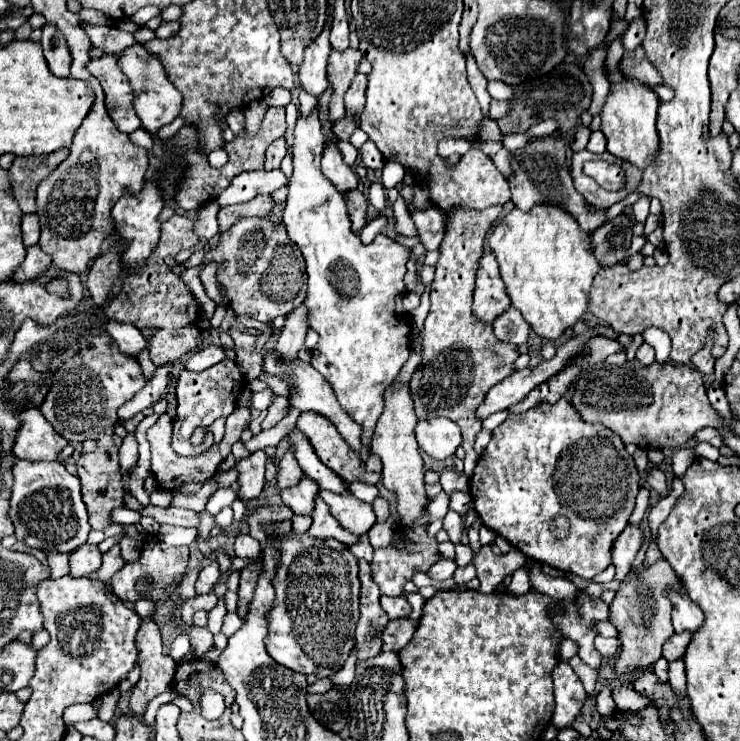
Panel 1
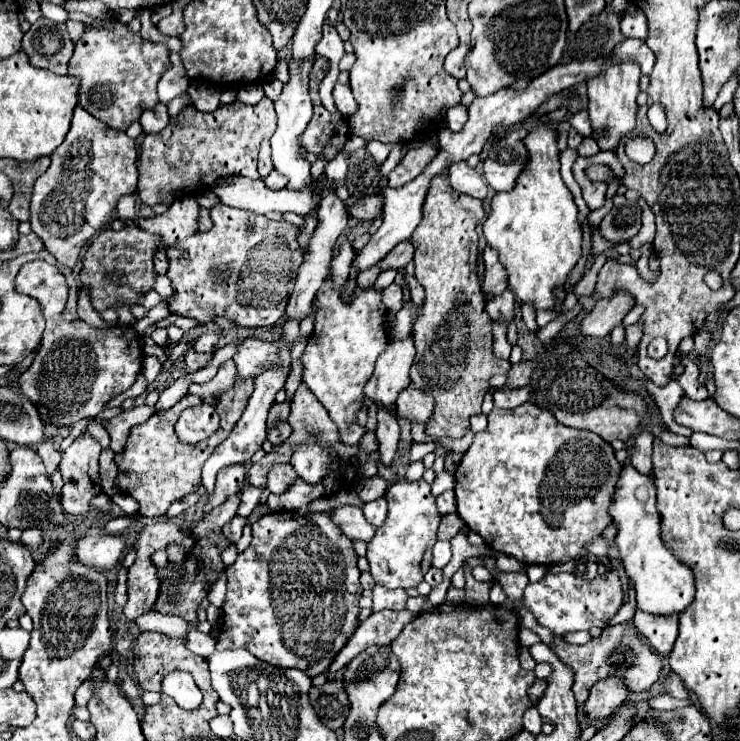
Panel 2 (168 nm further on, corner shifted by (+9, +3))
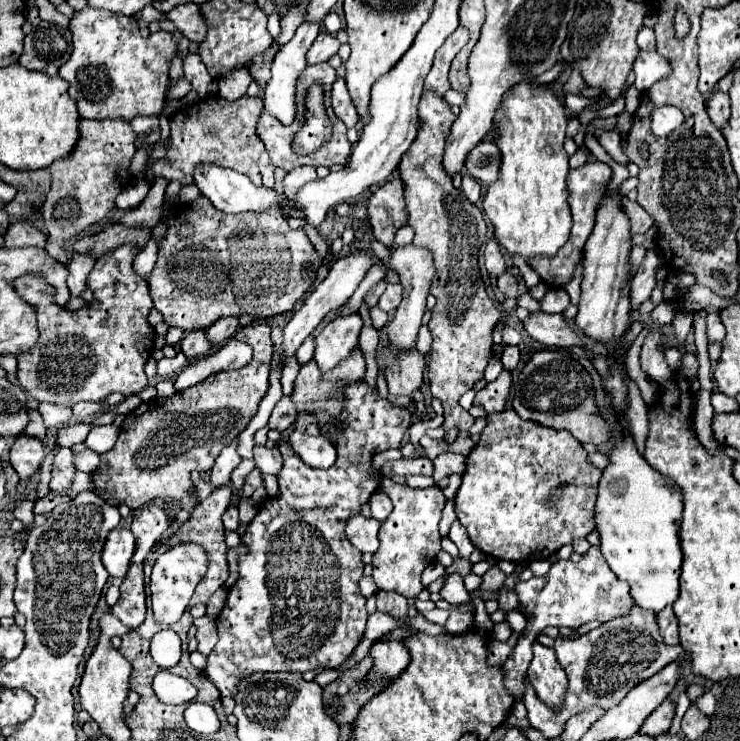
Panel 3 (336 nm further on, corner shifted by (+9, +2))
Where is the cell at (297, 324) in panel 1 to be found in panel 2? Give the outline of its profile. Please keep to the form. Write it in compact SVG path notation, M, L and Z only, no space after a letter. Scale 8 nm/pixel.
M323 192L323 200L321 200L321 206L319 206L319 212L317 212L317 228L309 240L309 246L307 246L307 256L299 268L299 274L295 278L295 290L289 298L289 304L287 304L287 312L285 312L285 318L289 316L299 316L299 320L303 320L309 312L311 312L311 302L317 294L317 290L321 288L321 284L325 282L325 278L329 276L329 262L333 260L333 250L335 250L335 244L337 244L337 238L341 236L341 232L345 230L347 226L347 210L345 210L345 204L335 196L335 192Z

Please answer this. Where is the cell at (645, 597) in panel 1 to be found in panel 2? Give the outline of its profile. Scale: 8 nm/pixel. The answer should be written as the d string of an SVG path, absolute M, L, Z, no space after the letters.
M603 680L591 688L587 702L583 704L583 714L589 720L609 718L627 698L627 690L621 680Z

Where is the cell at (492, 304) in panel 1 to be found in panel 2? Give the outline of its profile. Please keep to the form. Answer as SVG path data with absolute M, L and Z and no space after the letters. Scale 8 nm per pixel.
M485 246L483 260L485 260L485 278L481 282L483 294L497 296L507 288L507 270L499 262L495 248L491 248L491 246Z

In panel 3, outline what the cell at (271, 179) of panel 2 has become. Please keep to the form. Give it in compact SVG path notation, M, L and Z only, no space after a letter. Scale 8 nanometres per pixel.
M311 165L295 167L295 169L291 169L291 173L285 175L285 179L283 179L283 191L285 191L287 197L293 197L299 187L303 187L307 181L313 181L313 179L317 179L315 167L311 167Z

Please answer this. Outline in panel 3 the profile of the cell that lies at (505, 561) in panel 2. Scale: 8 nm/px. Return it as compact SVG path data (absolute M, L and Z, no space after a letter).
M493 565L481 579L481 587L479 587L479 591L481 593L493 593L493 591L499 591L501 587L503 587L503 581L505 581L505 573L497 567L497 565Z

